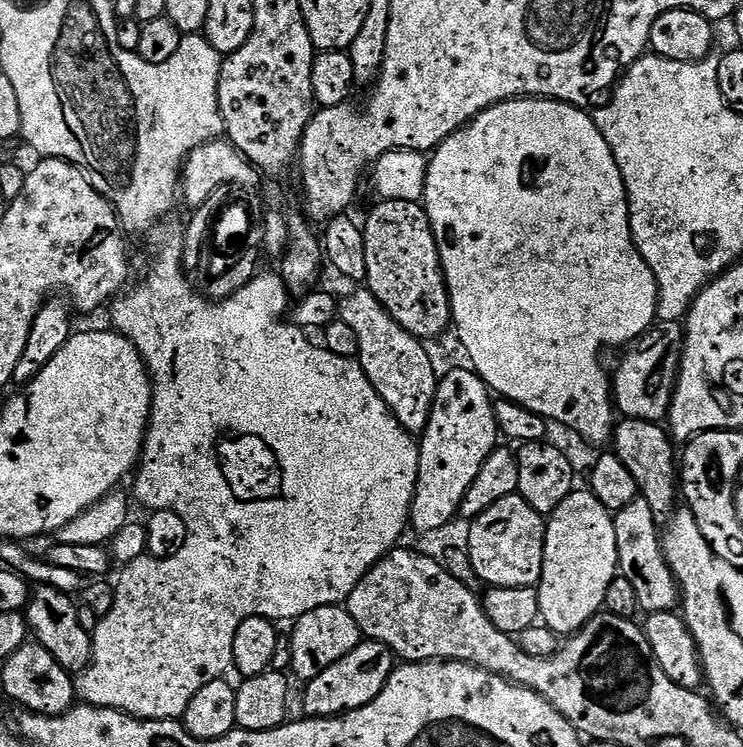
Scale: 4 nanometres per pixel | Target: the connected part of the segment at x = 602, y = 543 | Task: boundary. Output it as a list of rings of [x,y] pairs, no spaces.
[[[573,490],[546,520],[544,565],[538,585],[539,619],[558,634],[577,632],[605,607],[604,599],[612,588],[612,579],[617,579],[619,567],[613,513],[592,491]]]

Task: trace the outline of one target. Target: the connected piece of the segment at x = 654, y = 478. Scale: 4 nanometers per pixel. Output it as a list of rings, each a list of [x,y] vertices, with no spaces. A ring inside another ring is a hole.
[[[621,419],[614,428],[615,456],[630,470],[639,495],[650,502],[657,525],[667,525],[678,500],[678,452],[672,449],[672,440],[651,420]],[[673,507],[673,508],[672,508]]]

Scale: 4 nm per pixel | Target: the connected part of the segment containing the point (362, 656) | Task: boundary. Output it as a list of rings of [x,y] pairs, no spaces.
[[[365,639],[354,650],[350,650],[350,654],[342,658],[342,662],[330,666],[330,670],[322,670],[318,678],[307,681],[303,715],[308,718],[340,716],[343,712],[366,706],[380,693],[382,686],[386,686],[393,667],[394,653],[385,644],[379,644],[377,640]]]

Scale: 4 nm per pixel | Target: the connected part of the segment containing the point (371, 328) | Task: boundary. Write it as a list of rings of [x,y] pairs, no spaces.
[[[360,286],[356,290],[339,301],[338,318],[357,332],[360,365],[382,402],[386,402],[406,431],[422,434],[432,413],[438,383],[432,356],[424,349],[427,348],[425,341],[406,331],[367,287]]]

